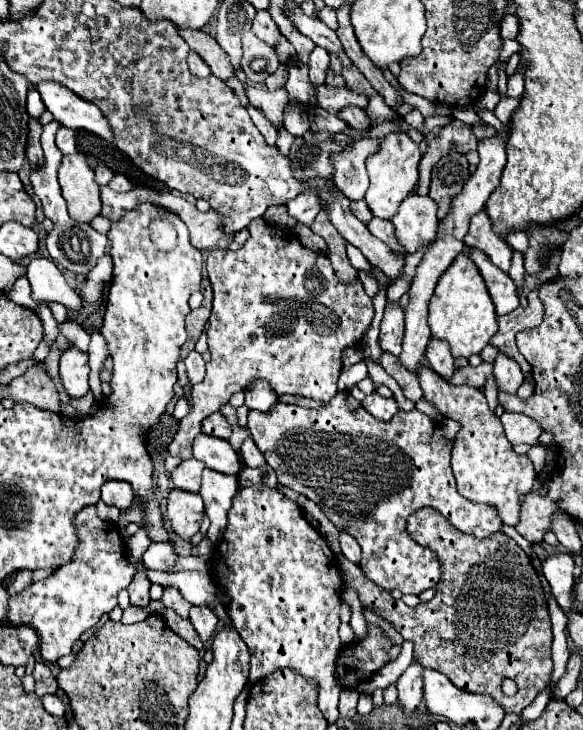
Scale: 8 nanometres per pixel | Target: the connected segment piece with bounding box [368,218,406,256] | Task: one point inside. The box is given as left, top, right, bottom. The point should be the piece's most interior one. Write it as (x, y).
(384, 229)

